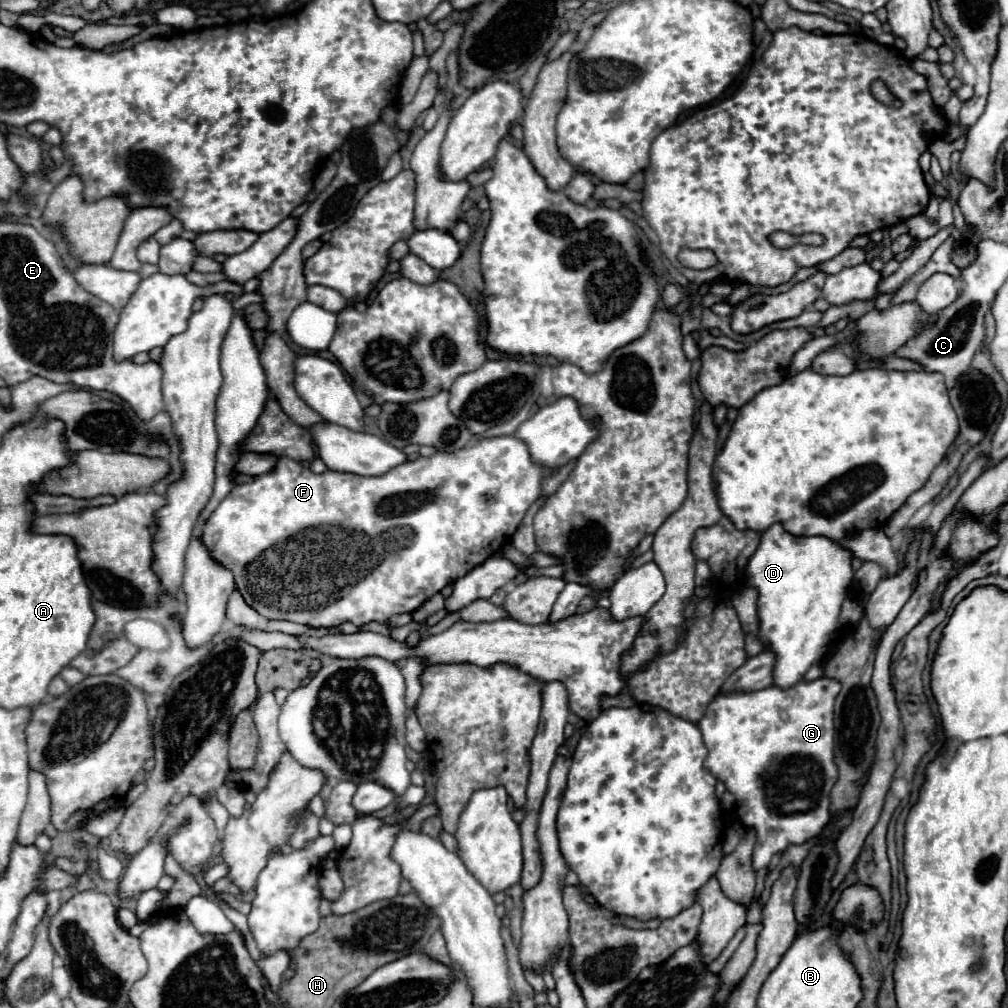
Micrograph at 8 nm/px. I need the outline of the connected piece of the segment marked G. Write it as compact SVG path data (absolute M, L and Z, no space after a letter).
M831 678L799 682L789 690L771 686L751 694L719 694L707 706L705 716L697 722L709 750L705 768L737 798L739 822L745 828L755 830L757 840L751 856L751 866L755 872L765 868L773 854L785 852L791 844L805 844L813 840L831 818L829 792L837 778L833 762L835 694L839 694L839 682Z

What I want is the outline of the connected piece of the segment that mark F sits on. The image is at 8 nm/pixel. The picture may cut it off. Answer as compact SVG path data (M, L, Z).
M515 436L483 438L471 448L463 448L457 452L435 452L429 458L407 460L381 476L359 476L359 474L333 472L333 470L315 474L297 460L279 458L273 472L253 476L249 484L235 486L221 500L221 504L215 508L215 512L205 520L201 542L209 550L209 554L215 562L219 562L221 566L225 566L227 570L233 572L235 586L241 592L241 596L245 598L245 602L265 618L291 620L291 622L307 624L313 628L333 628L333 626L339 626L343 620L353 622L357 628L361 628L373 620L387 624L387 620L393 614L415 612L427 598L437 594L445 584L453 584L457 578L461 578L463 574L473 570L473 566L479 566L481 562L491 558L505 542L509 542L511 536L515 534L521 518L525 516L527 508L541 494L541 480L551 474L553 474L553 470L547 470L545 466L531 462L531 458L527 454L527 446L523 446L523 442L519 442Z

